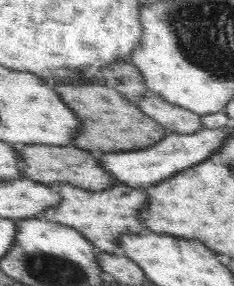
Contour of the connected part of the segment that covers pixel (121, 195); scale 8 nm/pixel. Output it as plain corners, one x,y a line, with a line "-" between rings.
65,183
55,187
61,196
61,201
42,211
42,215
39,215
39,217
77,229
100,253
119,252
118,239
122,235
146,232
146,227
138,218
138,211
146,206
147,199
149,199
144,188
134,188
120,183
97,191
81,189

